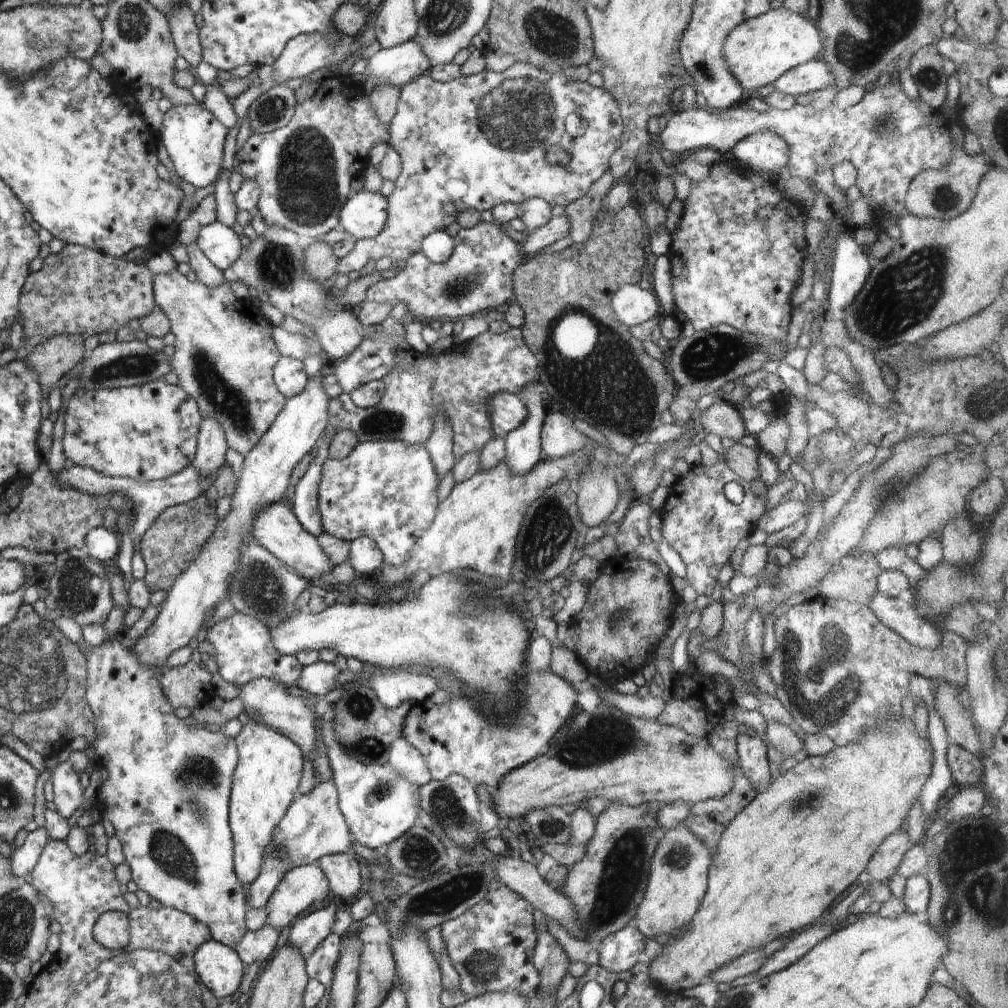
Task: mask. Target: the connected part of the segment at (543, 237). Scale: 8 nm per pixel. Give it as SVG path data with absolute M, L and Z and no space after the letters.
M568 216L552 217L548 224L538 228L535 232L526 232L528 238L520 244L525 258L543 253L554 242L558 242L570 232L570 218Z

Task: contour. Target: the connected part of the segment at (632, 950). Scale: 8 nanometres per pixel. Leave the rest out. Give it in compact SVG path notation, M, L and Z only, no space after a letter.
M633 923L607 936L597 945L599 964L613 973L629 971L638 963L638 956L645 949L645 936Z

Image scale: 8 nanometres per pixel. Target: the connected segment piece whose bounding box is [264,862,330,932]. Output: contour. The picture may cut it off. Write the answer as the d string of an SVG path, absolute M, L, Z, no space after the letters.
M316 862L288 870L264 906L268 912L266 924L276 928L278 932L286 931L288 924L299 914L304 914L314 902L317 905L324 898L328 898L328 892L330 892L328 878L324 876L324 872L320 870L320 866Z

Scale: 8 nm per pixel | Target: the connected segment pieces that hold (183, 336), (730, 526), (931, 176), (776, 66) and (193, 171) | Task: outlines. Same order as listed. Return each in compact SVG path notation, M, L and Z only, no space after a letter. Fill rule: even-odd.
M177 269L168 274L154 275L156 308L166 314L170 322L170 332L175 336L170 366L178 377L178 388L182 388L196 402L201 420L206 420L206 416L214 418L222 426L227 448L246 457L266 435L288 400L273 380L272 368L281 358L270 336L273 325L264 318L257 304L250 299L236 298L234 292L230 292L228 283L208 288L198 280L192 283L186 277Z
M720 458L713 466L691 466L684 476L676 478L668 498L659 511L662 519L662 540L668 542L686 565L685 581L698 595L710 596L717 586L721 569L740 540L756 530L758 518L765 512L768 496L756 496L751 484L739 478L725 460ZM735 481L744 489L744 500L735 506L723 494L725 484Z
M949 119L946 125L949 126L949 131L955 140L953 159L945 169L922 171L912 179L905 196L905 210L914 216L941 221L947 221L960 216L970 208L970 203L977 193L980 179L993 166L993 162L988 155L984 153L968 155L964 151L963 140L966 130L961 124L958 126L958 124L954 124Z
M785 7L770 10L734 28L724 42L724 60L736 76L746 96L762 94L784 72L815 60L823 48L819 28L805 14L790 12Z
M202 104L172 105L163 114L158 130L164 161L176 170L181 180L193 184L195 188L206 188L214 183L221 171L224 156L224 140L228 129Z

